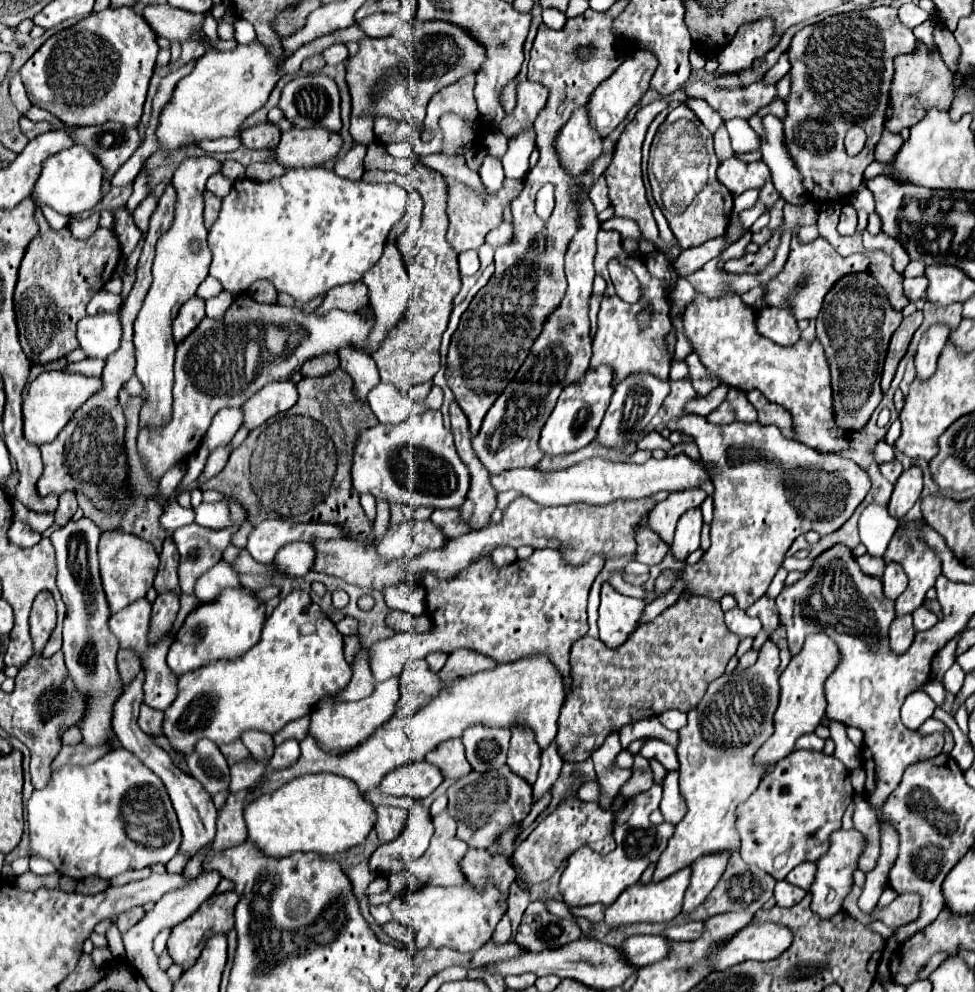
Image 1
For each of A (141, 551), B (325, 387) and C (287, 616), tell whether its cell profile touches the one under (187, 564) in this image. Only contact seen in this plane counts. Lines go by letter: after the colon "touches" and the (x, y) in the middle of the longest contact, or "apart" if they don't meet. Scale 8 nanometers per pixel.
A: apart
B: touches (239, 503)
C: apart

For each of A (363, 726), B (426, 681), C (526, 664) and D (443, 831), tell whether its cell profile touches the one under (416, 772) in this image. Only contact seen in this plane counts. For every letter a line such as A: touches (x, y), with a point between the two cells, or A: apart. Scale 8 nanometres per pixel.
A: apart
B: apart
C: touches (397, 767)
D: apart

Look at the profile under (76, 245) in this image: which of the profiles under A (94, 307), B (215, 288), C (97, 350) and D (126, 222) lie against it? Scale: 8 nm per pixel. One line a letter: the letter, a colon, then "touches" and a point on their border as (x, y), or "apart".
A: touches (89, 301)
B: apart
C: touches (76, 330)
D: touches (118, 242)

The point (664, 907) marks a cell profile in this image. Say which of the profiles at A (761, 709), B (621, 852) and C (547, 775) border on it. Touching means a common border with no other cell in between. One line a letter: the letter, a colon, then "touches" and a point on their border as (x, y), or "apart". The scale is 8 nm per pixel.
A: touches (671, 874)
B: touches (621, 893)
C: apart

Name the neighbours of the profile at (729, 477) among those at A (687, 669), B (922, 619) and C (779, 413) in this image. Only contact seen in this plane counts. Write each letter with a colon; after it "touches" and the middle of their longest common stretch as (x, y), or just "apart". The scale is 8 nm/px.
A: touches (700, 595)
B: apart
C: touches (777, 427)

